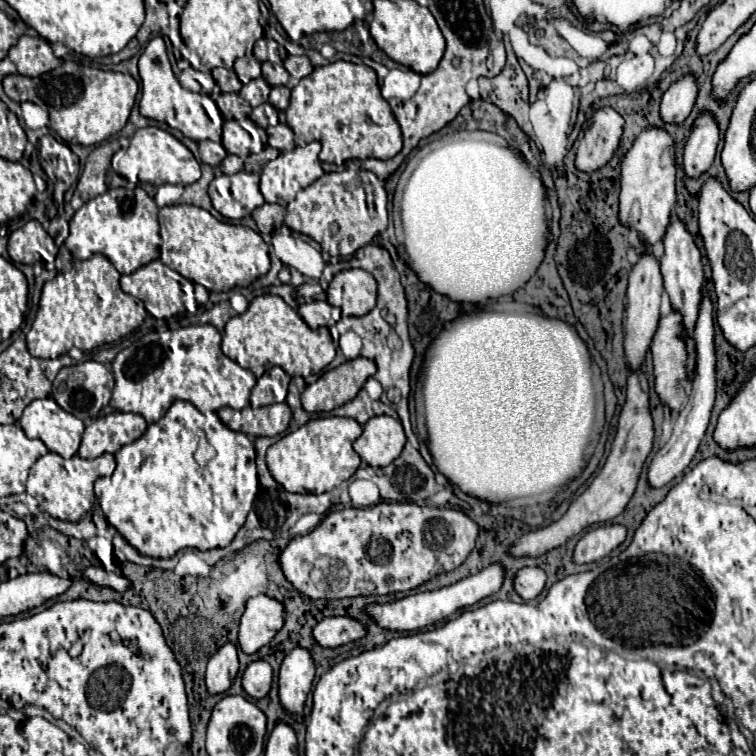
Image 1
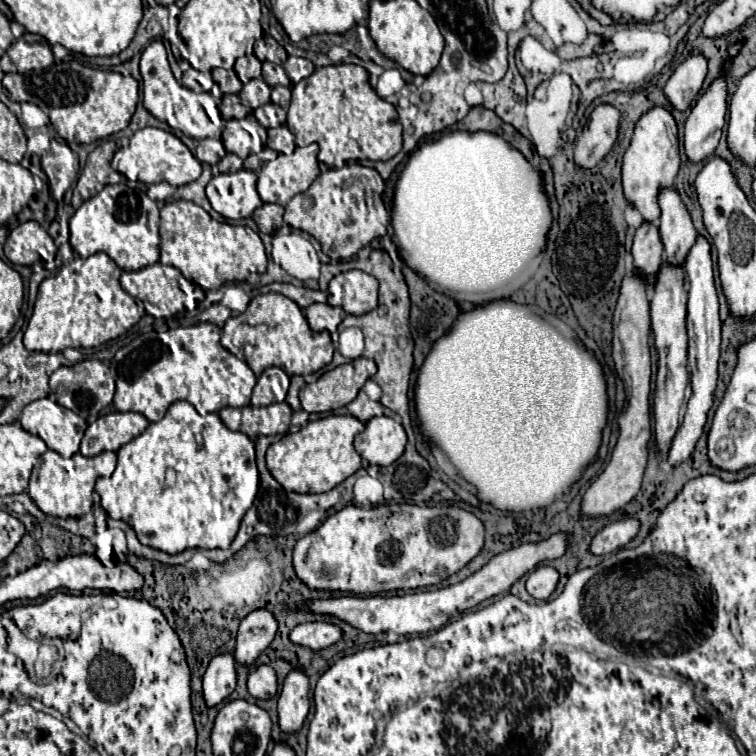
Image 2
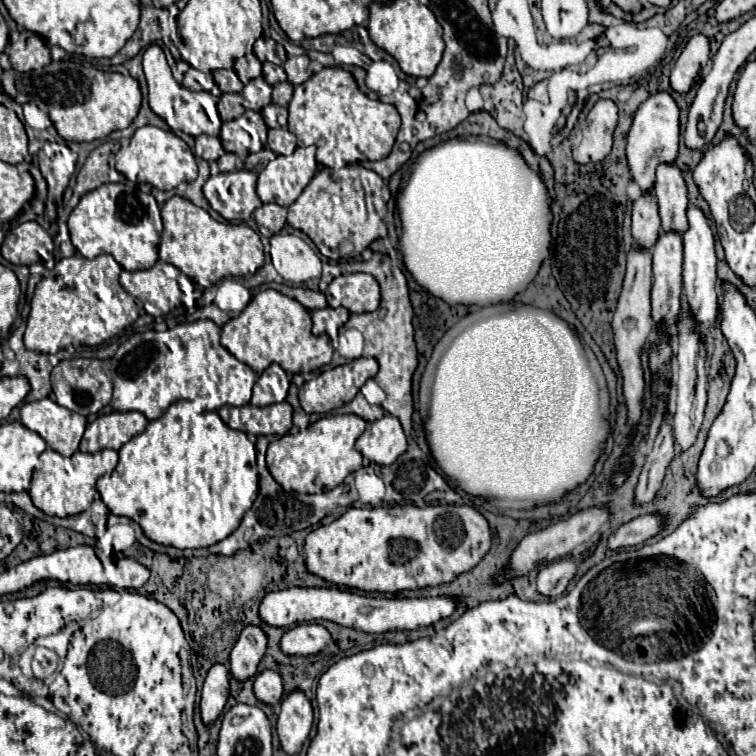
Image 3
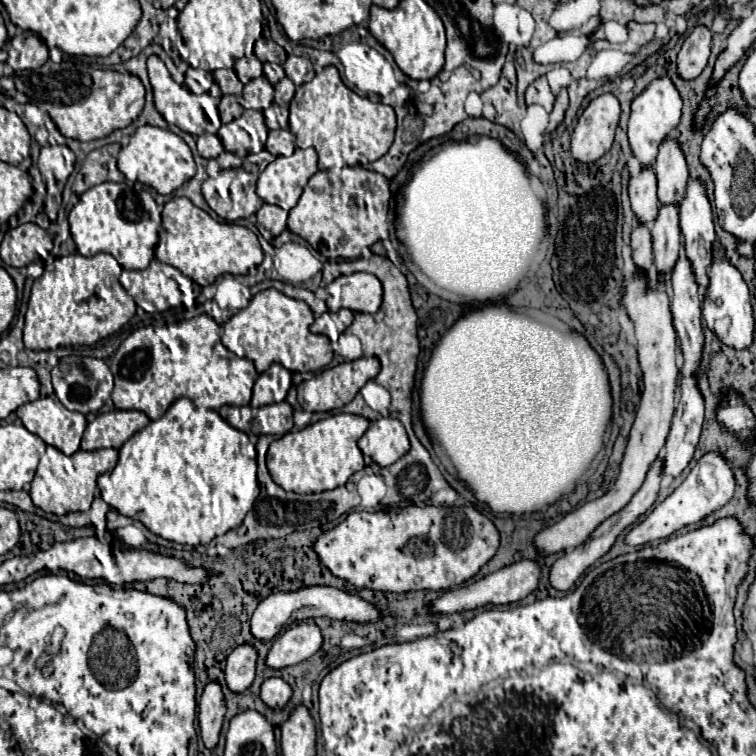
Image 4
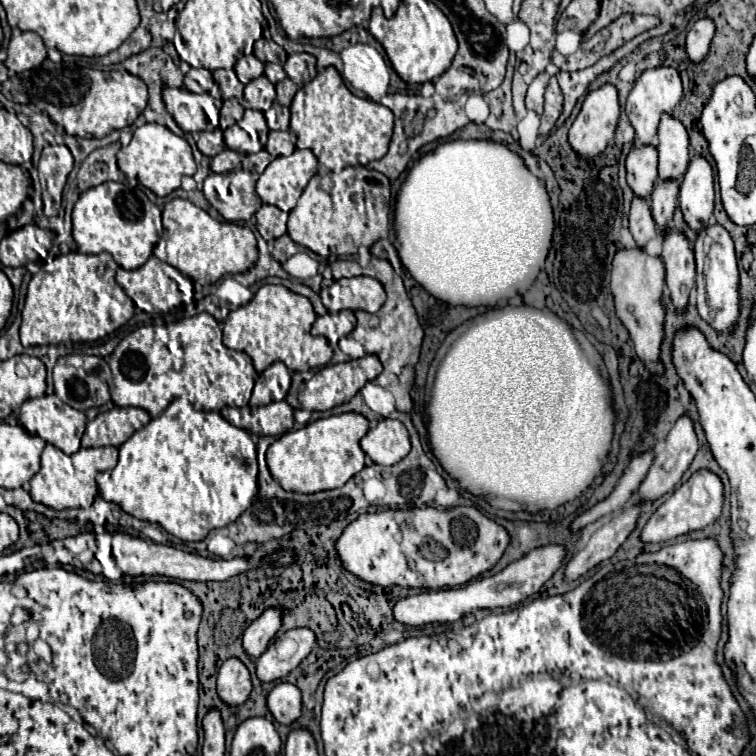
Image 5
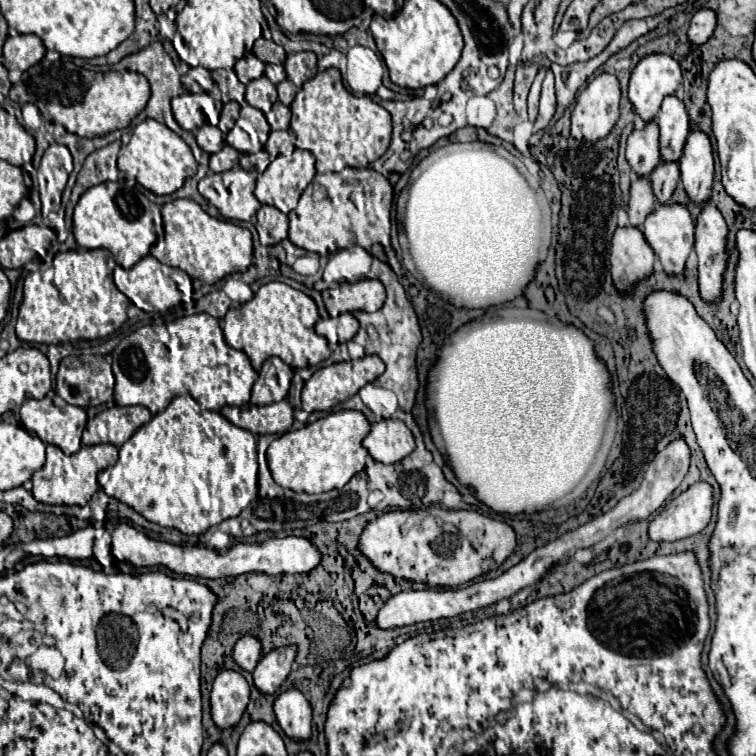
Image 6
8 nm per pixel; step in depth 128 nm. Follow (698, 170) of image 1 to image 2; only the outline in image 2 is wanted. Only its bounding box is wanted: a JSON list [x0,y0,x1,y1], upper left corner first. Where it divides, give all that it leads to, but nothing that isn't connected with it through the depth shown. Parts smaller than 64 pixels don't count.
[684,76,726,162]

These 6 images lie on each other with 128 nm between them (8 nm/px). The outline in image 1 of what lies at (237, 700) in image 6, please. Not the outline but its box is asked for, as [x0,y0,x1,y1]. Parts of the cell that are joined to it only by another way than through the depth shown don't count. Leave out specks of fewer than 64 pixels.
[238,594,284,654]

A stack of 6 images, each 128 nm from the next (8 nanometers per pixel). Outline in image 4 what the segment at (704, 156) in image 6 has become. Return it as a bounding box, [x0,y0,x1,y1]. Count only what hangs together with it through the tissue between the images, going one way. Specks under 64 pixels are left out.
[680,180,716,288]

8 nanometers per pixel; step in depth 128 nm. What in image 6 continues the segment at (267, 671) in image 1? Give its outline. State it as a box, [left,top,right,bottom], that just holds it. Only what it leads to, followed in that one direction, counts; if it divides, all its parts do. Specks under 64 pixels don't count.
[274,688,312,740]

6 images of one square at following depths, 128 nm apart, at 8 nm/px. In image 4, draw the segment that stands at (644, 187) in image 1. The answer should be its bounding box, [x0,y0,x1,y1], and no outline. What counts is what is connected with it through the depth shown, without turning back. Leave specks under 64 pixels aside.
[628,76,682,168]

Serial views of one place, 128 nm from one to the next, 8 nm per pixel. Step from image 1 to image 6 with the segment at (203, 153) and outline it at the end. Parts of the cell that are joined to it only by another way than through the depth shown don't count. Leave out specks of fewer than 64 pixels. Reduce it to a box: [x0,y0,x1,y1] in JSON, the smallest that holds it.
[196,124,224,154]

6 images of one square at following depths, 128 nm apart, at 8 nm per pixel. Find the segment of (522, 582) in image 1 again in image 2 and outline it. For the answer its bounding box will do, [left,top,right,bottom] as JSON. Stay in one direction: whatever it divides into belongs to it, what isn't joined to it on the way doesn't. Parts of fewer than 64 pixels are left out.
[526,566,558,600]

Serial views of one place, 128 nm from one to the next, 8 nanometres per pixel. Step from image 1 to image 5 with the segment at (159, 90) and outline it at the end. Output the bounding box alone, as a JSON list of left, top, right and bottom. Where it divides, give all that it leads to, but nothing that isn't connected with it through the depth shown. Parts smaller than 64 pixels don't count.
[162,88,218,134]

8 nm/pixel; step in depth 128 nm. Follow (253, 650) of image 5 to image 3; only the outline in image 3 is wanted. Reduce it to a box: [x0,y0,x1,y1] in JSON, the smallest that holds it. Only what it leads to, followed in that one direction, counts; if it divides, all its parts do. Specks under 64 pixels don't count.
[260,588,458,634]

